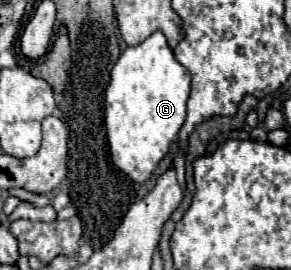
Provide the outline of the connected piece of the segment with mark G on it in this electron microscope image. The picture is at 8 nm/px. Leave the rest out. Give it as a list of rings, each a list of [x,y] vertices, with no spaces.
[[[154,31],[142,43],[122,51],[110,71],[104,123],[112,163],[132,181],[144,183],[156,169],[158,161],[170,151],[174,137],[186,121],[188,93],[190,73],[176,61],[162,31]]]

